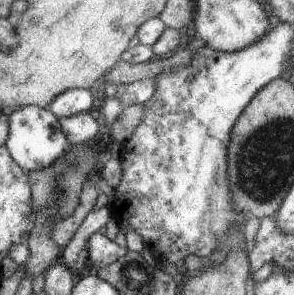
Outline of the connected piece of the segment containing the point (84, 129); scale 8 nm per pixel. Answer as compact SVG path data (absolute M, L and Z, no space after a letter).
M87 111L68 116L68 118L58 118L58 128L62 130L64 138L67 138L70 145L80 145L97 138L103 126L100 126Z

